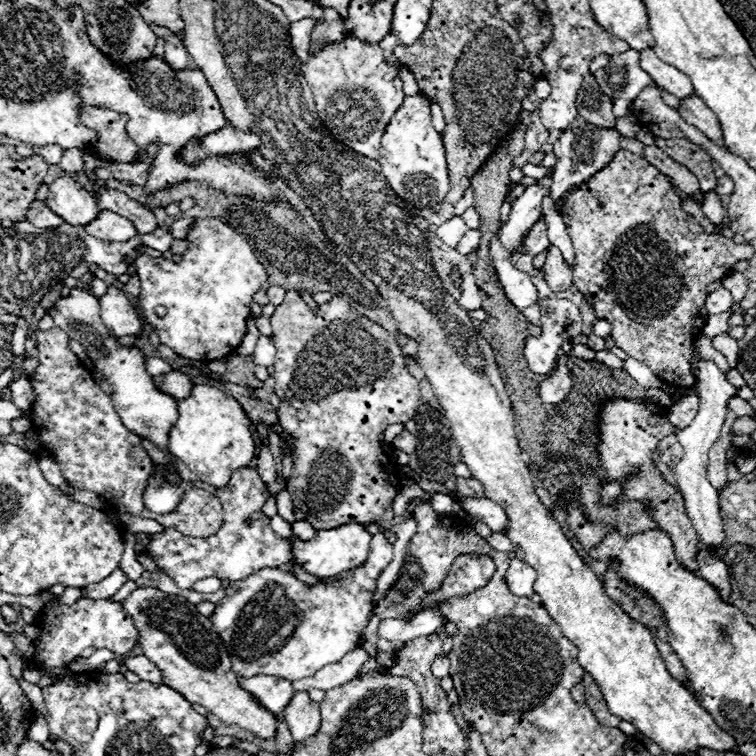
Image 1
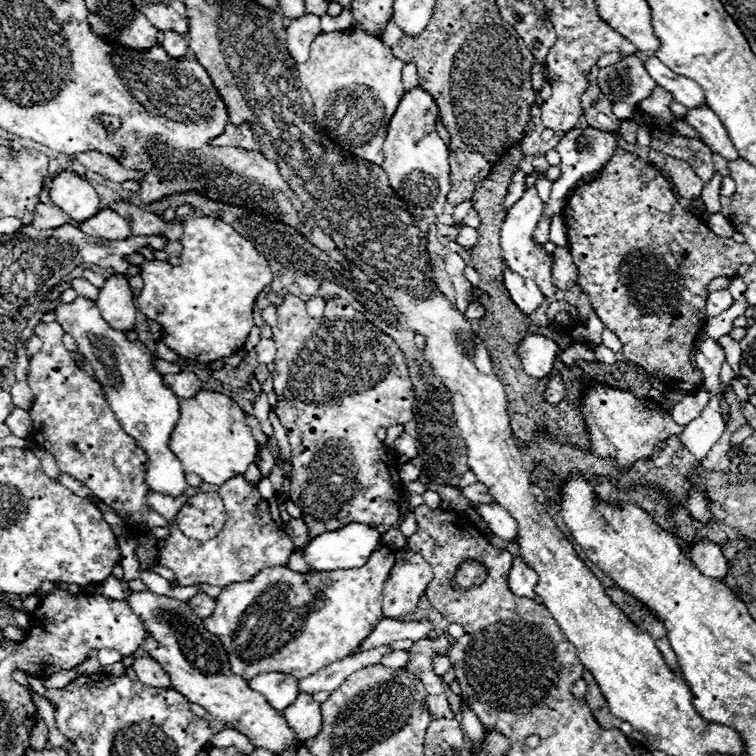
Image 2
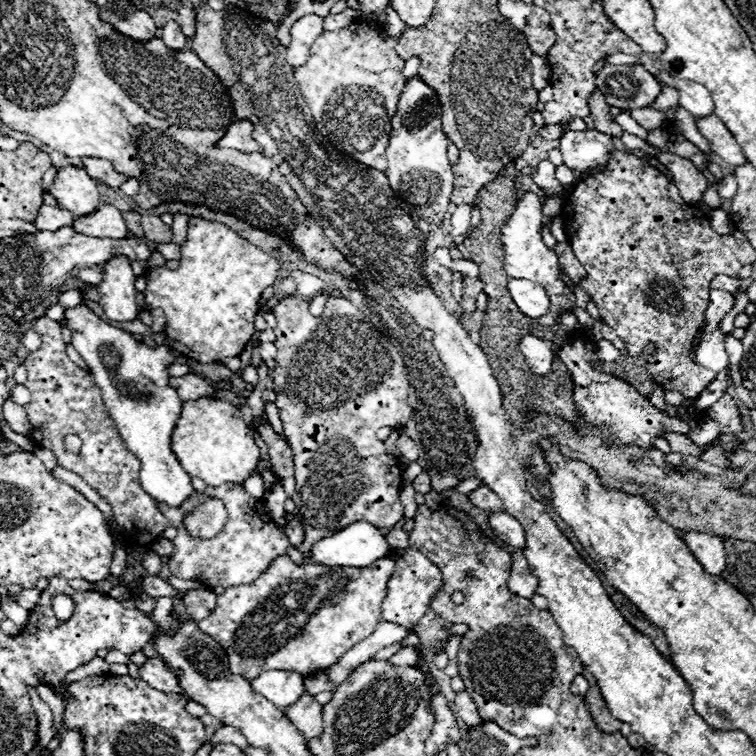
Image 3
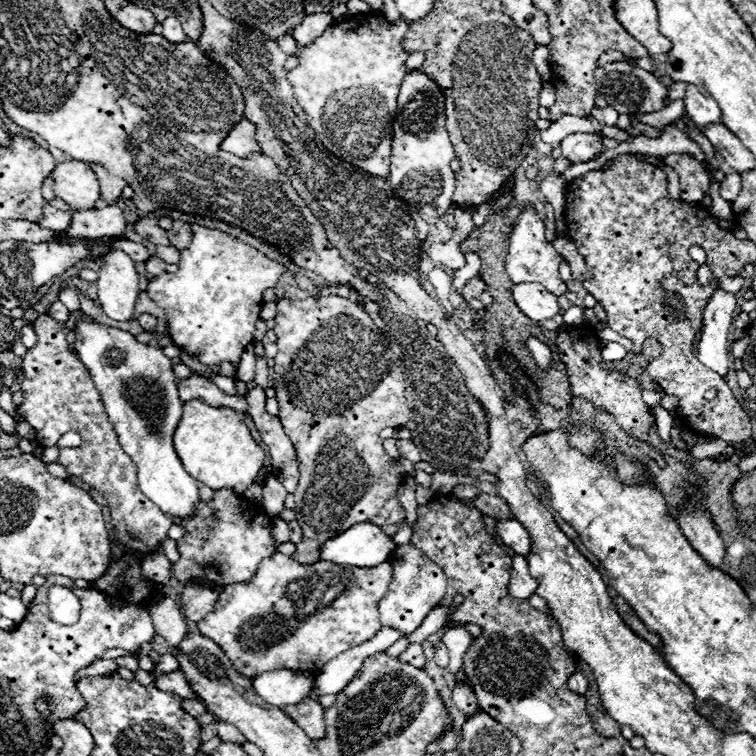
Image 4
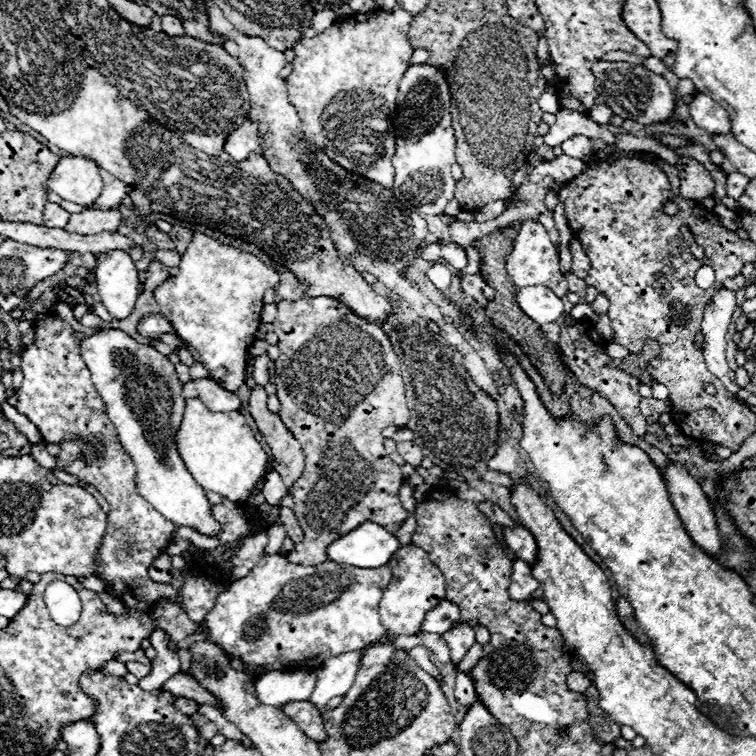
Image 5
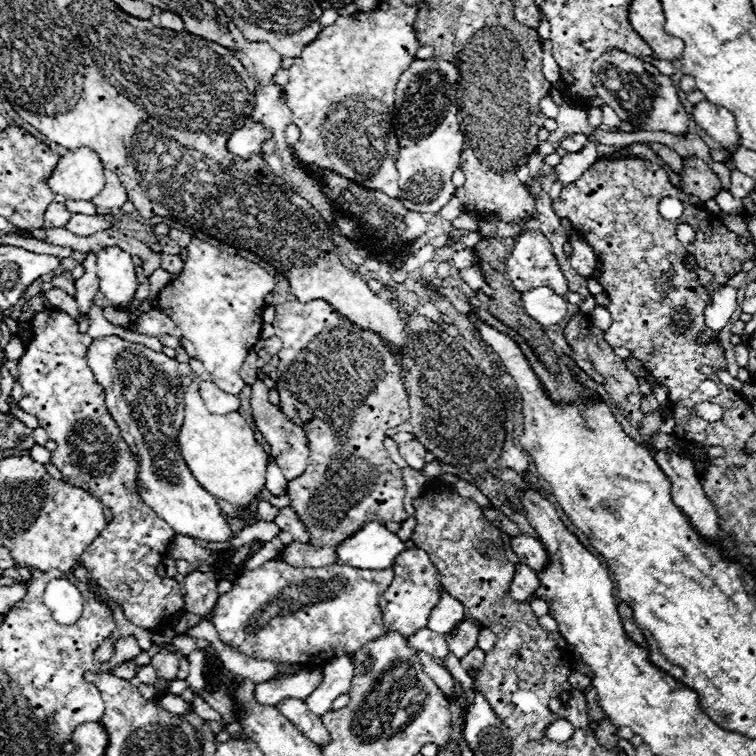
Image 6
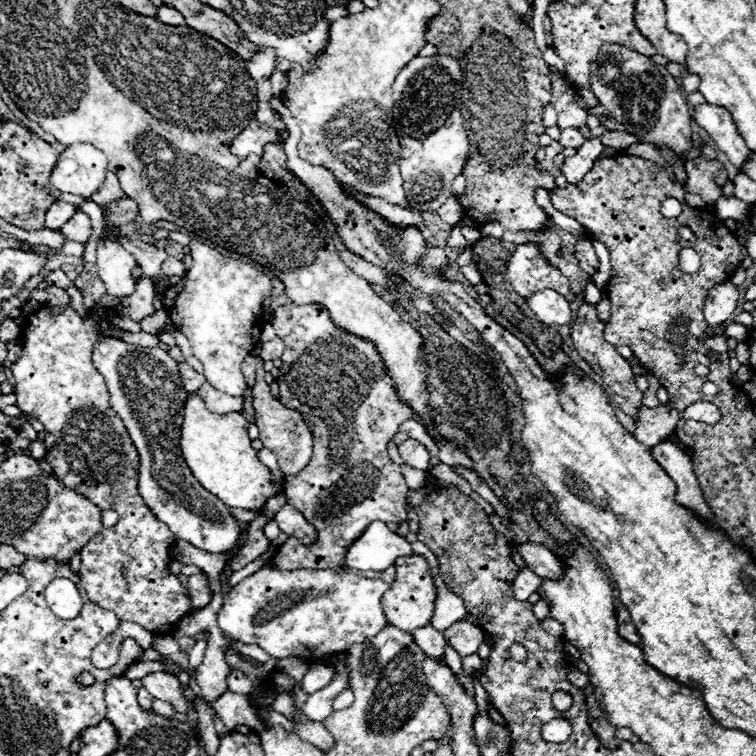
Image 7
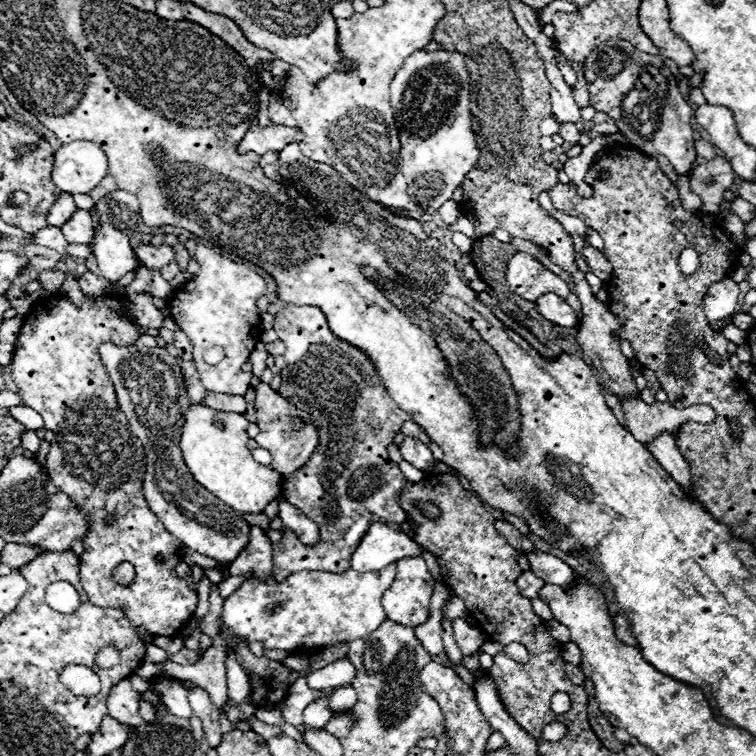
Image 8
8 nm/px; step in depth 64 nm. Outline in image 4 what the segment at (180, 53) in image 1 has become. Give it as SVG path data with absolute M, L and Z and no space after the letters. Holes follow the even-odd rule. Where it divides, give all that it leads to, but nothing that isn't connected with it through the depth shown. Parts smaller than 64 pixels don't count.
M166 18L164 22L162 22L162 26L164 26L164 32L162 32L162 36L168 40L168 42L186 42L188 40L188 36L182 32L182 26L180 26L180 22L176 20L176 18Z

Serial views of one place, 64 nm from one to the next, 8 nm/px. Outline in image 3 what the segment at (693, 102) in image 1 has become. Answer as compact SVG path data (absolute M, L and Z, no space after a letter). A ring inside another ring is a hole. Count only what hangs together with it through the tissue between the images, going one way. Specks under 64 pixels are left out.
M710 114L708 118L694 118L694 122L696 122L698 132L708 140L710 150L714 154L718 154L724 162L728 162L730 166L738 166L738 164L746 162L738 142L726 130L726 126L722 124L722 120L716 114Z

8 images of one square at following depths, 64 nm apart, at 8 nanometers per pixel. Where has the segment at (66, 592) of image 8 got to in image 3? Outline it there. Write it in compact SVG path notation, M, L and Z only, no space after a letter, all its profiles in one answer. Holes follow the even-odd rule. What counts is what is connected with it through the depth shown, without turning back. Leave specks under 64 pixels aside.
M56 594L56 598L53 598L51 605L55 616L58 616L58 618L68 618L74 610L74 602L64 594Z

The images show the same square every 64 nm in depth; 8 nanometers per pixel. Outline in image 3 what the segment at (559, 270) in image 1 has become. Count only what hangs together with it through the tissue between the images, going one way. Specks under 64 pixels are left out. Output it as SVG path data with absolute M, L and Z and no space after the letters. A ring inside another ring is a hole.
M568 242L556 244L554 252L556 252L558 260L560 260L560 272L564 272L570 278L570 284L578 284L584 278L586 272L582 268L582 264L576 260L576 256L572 252L572 246Z

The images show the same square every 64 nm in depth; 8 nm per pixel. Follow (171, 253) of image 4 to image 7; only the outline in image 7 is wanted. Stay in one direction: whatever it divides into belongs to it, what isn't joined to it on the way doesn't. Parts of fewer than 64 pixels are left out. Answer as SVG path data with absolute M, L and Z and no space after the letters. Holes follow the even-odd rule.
M168 256L168 262L164 262L164 266L162 266L162 274L166 274L166 276L176 276L176 274L184 274L184 262L182 260L178 260L178 258L172 258L172 256Z

